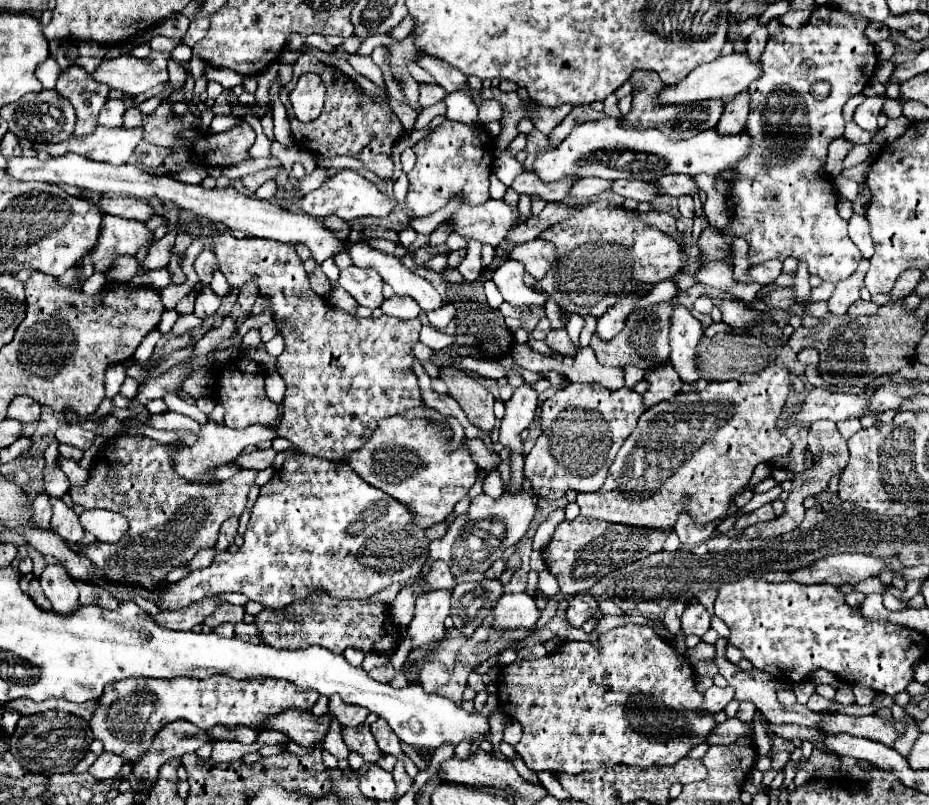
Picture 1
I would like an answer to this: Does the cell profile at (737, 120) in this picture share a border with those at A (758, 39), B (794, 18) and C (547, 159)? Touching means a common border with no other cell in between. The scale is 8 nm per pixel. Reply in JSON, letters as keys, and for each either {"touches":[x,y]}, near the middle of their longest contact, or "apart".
{"A":"apart","B":"apart","C":{"touches":[727,134]}}

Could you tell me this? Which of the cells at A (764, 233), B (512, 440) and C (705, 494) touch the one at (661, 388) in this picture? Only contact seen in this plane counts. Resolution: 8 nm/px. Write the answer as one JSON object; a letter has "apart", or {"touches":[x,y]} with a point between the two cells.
{"A":"apart","B":"apart","C":{"touches":[662,401]}}

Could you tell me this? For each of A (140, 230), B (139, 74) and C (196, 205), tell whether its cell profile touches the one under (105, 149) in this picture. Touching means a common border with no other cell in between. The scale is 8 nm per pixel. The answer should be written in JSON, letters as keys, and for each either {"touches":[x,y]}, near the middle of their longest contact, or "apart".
{"A":"apart","B":"apart","C":{"touches":[91,158]}}

